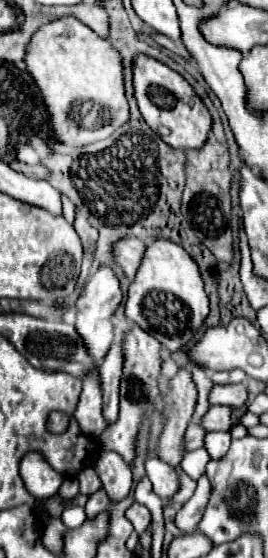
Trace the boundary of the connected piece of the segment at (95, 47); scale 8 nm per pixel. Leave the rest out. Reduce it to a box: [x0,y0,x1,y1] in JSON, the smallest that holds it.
[26,18,130,144]

